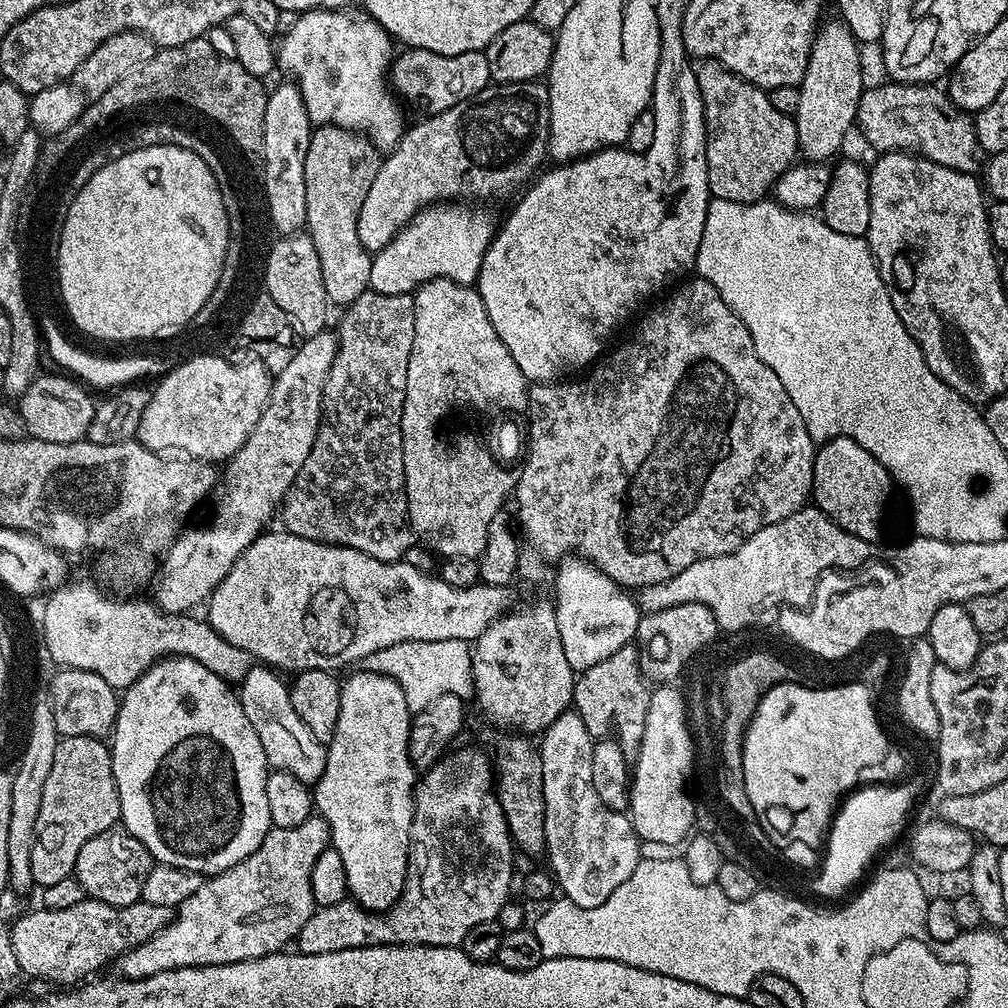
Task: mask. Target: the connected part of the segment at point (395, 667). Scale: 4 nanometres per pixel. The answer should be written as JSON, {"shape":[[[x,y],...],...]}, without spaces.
{"shape":[[[467,640],[442,642],[398,642],[370,654],[362,662],[369,672],[380,672],[394,678],[406,694],[408,709],[417,714],[427,709],[436,698],[446,694],[468,698],[473,695],[472,648]]]}

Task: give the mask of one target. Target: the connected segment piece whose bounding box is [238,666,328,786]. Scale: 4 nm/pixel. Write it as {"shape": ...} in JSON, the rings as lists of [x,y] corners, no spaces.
{"shape":[[[268,666],[251,668],[238,684],[240,710],[250,718],[250,726],[254,734],[258,734],[258,742],[262,742],[269,769],[294,774],[298,782],[315,786],[322,778],[322,770],[326,770],[328,750],[325,741],[314,738],[314,734],[306,730],[306,722],[298,718],[290,703],[289,685],[275,675],[277,673]]]}

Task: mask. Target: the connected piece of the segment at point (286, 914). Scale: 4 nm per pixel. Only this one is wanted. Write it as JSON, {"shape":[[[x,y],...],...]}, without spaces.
{"shape":[[[318,814],[306,818],[302,826],[272,827],[254,854],[242,858],[238,866],[230,866],[230,870],[205,878],[202,886],[198,886],[198,890],[194,890],[194,894],[190,894],[190,898],[175,909],[172,921],[165,928],[158,930],[154,938],[142,942],[142,946],[120,957],[119,975],[126,980],[145,980],[150,978],[150,974],[175,968],[246,962],[287,949],[317,909],[314,890],[310,888],[310,876],[314,874],[314,862],[318,862],[318,856],[329,848],[331,838],[328,824]]]}

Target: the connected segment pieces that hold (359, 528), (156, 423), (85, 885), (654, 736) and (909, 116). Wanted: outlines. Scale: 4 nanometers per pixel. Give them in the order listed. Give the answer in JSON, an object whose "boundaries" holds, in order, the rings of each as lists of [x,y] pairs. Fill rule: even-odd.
{"boundaries":[[[[371,290],[363,292],[357,300],[343,309],[344,317],[340,320],[336,357],[328,371],[324,383],[324,407],[320,417],[320,429],[314,438],[314,446],[288,493],[278,509],[278,520],[281,520],[283,531],[298,534],[298,538],[317,540],[319,544],[339,544],[341,548],[353,548],[362,554],[370,554],[370,558],[378,558],[382,562],[395,564],[403,561],[404,555],[414,545],[412,523],[408,517],[406,502],[406,486],[404,485],[404,467],[402,466],[402,402],[406,398],[406,366],[410,362],[410,346],[414,346],[414,302],[412,296],[387,296]]],[[[196,356],[185,364],[178,363],[159,381],[161,383],[149,395],[148,405],[138,422],[135,439],[152,452],[183,454],[193,460],[226,462],[246,442],[256,423],[262,418],[268,396],[272,392],[273,377],[259,362],[231,364],[220,356]]],[[[117,826],[102,834],[94,834],[94,838],[90,838],[90,842],[78,850],[74,875],[87,899],[106,902],[110,906],[130,906],[139,902],[142,886],[150,875],[153,863],[150,850],[146,850],[146,846],[142,846],[134,834]]],[[[660,686],[652,692],[650,710],[646,713],[645,734],[642,735],[640,753],[630,776],[630,819],[637,836],[645,845],[679,845],[696,824],[696,805],[684,789],[688,775],[692,770],[694,772],[689,709],[686,707],[685,693],[672,687],[676,686]]],[[[888,82],[879,88],[865,88],[860,95],[860,109],[856,115],[855,127],[860,128],[864,140],[876,150],[911,150],[913,153],[925,156],[930,162],[938,162],[938,166],[946,166],[959,172],[979,173],[982,168],[980,156],[982,149],[978,142],[975,119],[969,113],[963,112],[956,105],[943,87],[932,82],[923,84],[902,84]]]]}

